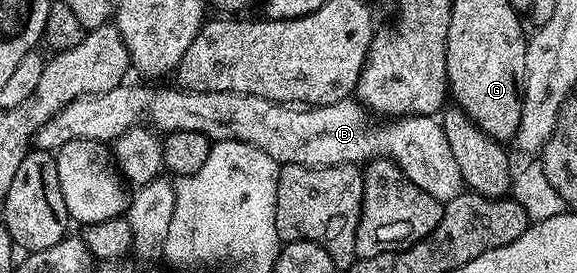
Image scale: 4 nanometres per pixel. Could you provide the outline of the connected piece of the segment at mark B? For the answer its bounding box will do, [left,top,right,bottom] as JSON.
[33,84,464,204]

